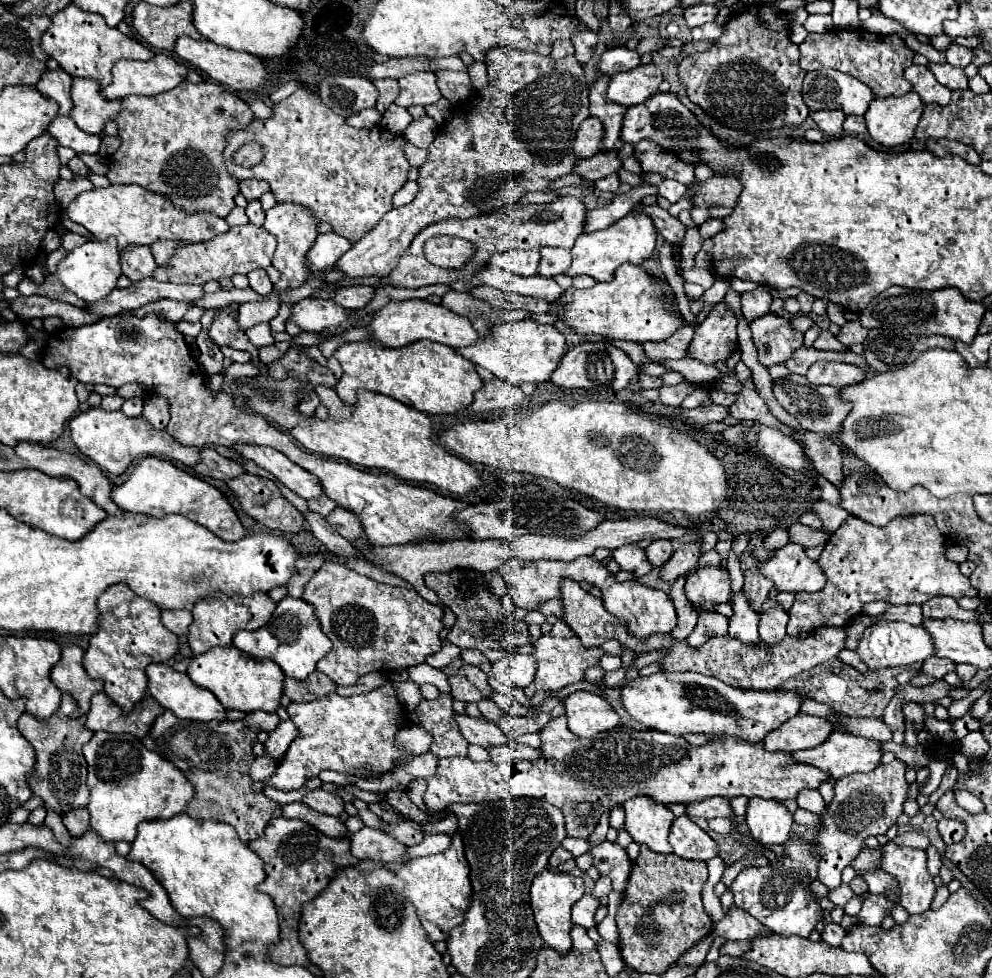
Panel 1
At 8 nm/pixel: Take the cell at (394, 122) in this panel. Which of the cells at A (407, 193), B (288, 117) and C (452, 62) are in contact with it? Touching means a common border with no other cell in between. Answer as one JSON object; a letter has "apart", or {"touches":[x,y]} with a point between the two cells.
{"A":"apart","B":{"touches":[390,130]},"C":"apart"}

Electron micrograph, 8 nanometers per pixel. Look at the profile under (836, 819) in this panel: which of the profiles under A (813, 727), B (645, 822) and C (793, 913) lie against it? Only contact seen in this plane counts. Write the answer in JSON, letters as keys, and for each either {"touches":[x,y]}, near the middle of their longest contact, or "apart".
{"A":"apart","B":"apart","C":{"touches":[817,859]}}

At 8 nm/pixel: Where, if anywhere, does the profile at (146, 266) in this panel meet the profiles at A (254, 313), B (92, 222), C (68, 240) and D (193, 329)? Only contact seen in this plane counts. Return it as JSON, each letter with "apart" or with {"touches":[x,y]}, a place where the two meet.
{"A":"apart","B":{"touches":[134,245]},"C":"apart","D":"apart"}

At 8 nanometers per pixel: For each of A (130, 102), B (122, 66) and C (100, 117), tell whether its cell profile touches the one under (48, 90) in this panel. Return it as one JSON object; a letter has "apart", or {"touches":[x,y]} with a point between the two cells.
{"A":"apart","B":"apart","C":{"touches":[71,97]}}

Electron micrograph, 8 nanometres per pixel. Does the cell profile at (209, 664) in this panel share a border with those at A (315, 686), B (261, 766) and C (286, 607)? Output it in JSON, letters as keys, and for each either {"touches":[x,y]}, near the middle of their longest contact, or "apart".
{"A":{"touches":[283,685]},"B":"apart","C":{"touches":[260,659]}}

